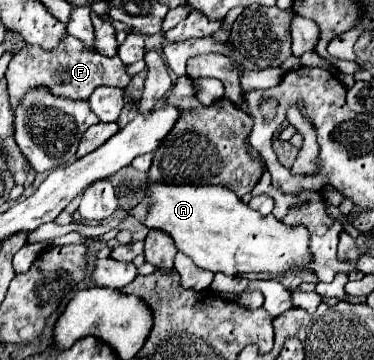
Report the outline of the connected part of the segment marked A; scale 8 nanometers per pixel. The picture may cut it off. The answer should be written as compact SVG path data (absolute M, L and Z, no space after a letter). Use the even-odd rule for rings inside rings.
M147 182L141 186L141 190L149 198L147 216L141 224L149 230L161 230L169 234L177 250L187 254L199 268L229 276L245 272L309 270L311 254L307 228L285 226L273 214L261 218L259 212L243 204L229 188Z

